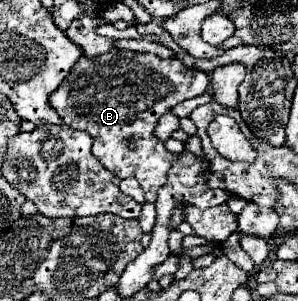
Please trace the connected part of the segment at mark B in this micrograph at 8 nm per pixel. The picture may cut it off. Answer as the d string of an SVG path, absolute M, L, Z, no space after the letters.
M113 49L95 59L81 57L77 65L73 65L73 69L69 71L69 77L65 77L65 81L57 87L57 91L53 91L53 97L49 97L49 105L57 109L57 115L63 119L65 125L73 129L83 129L93 137L91 151L105 165L105 169L115 173L119 179L135 177L141 183L147 199L155 203L157 189L165 185L167 171L177 157L169 153L165 145L153 135L153 127L157 125L161 111L169 111L185 99L203 95L207 91L207 85L209 85L209 77L203 71L187 69L183 67L181 61L159 59L157 55L151 53L131 53L131 51Z

